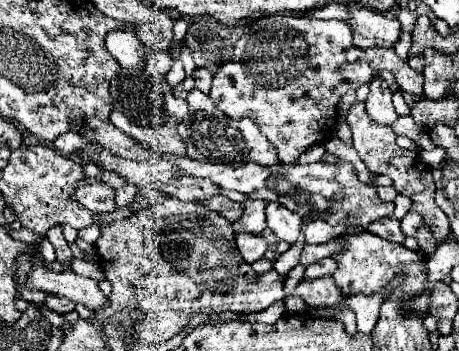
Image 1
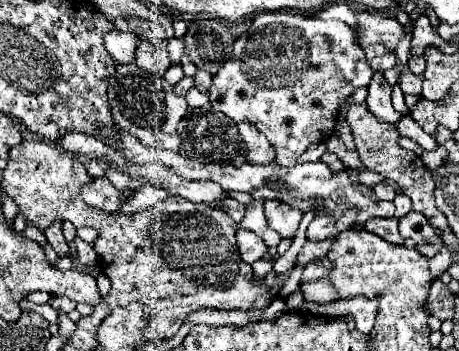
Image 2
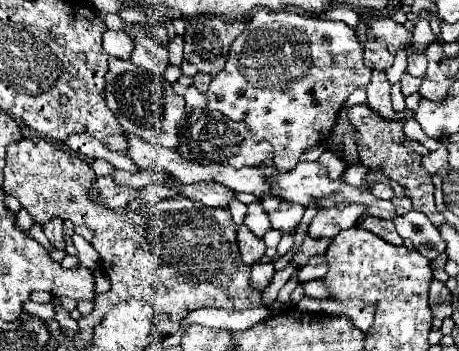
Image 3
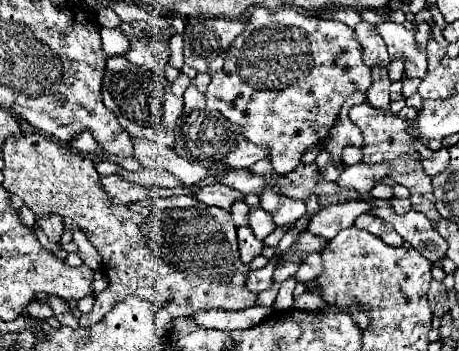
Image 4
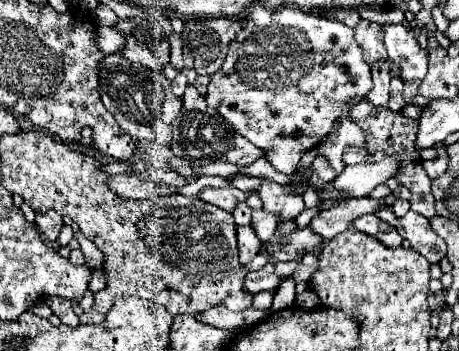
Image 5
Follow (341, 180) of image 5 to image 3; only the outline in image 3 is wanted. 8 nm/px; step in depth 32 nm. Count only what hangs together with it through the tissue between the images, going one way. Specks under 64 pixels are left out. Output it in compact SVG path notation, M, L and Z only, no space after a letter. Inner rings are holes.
M356 164L356 166L346 168L346 172L344 172L344 180L346 180L348 184L356 186L356 188L370 188L370 186L364 182L364 176L370 174L370 172L372 172L372 170L364 168L362 164Z

